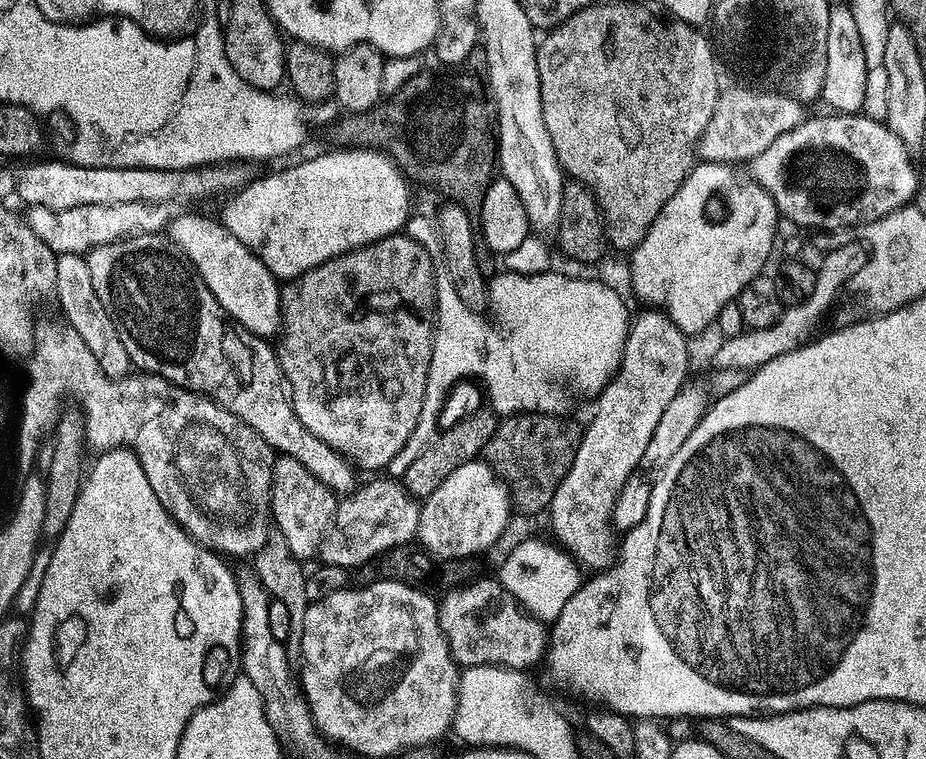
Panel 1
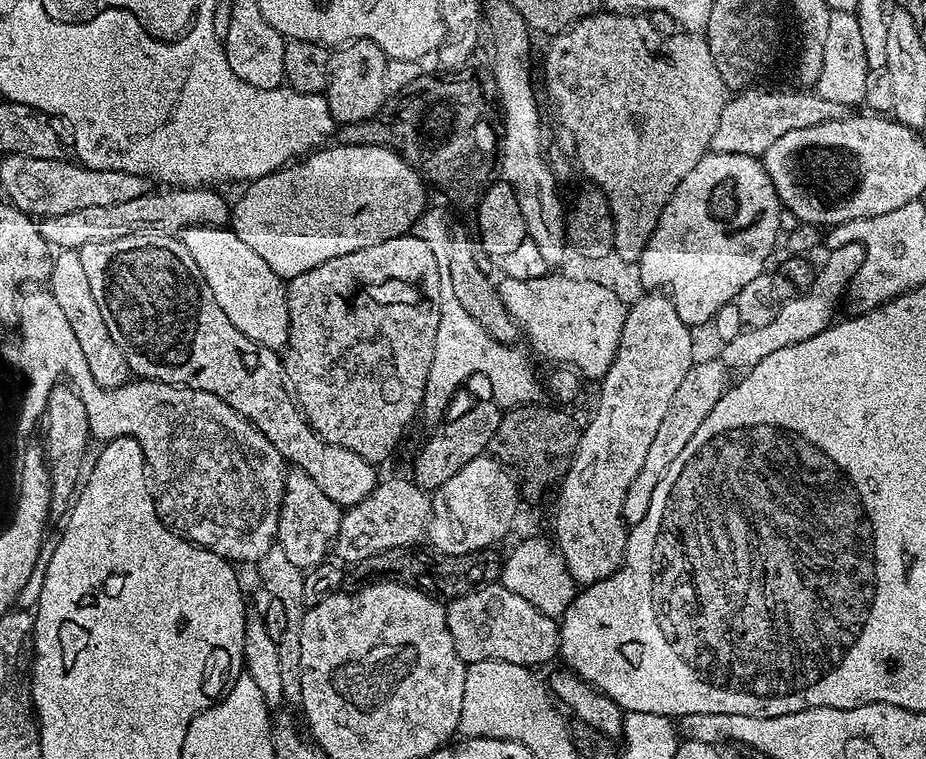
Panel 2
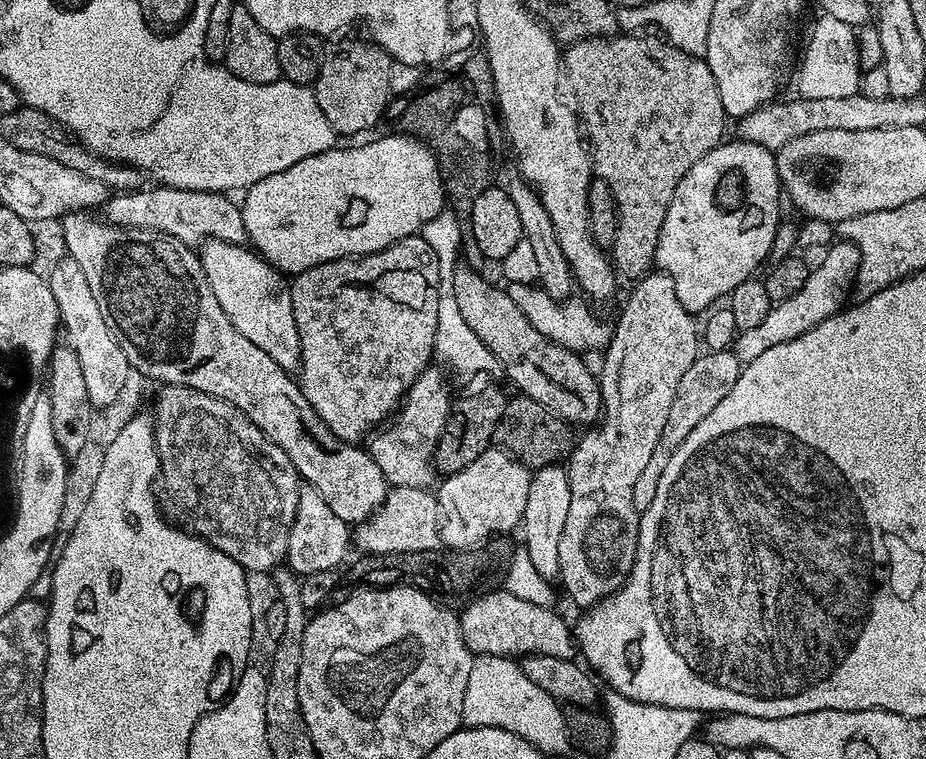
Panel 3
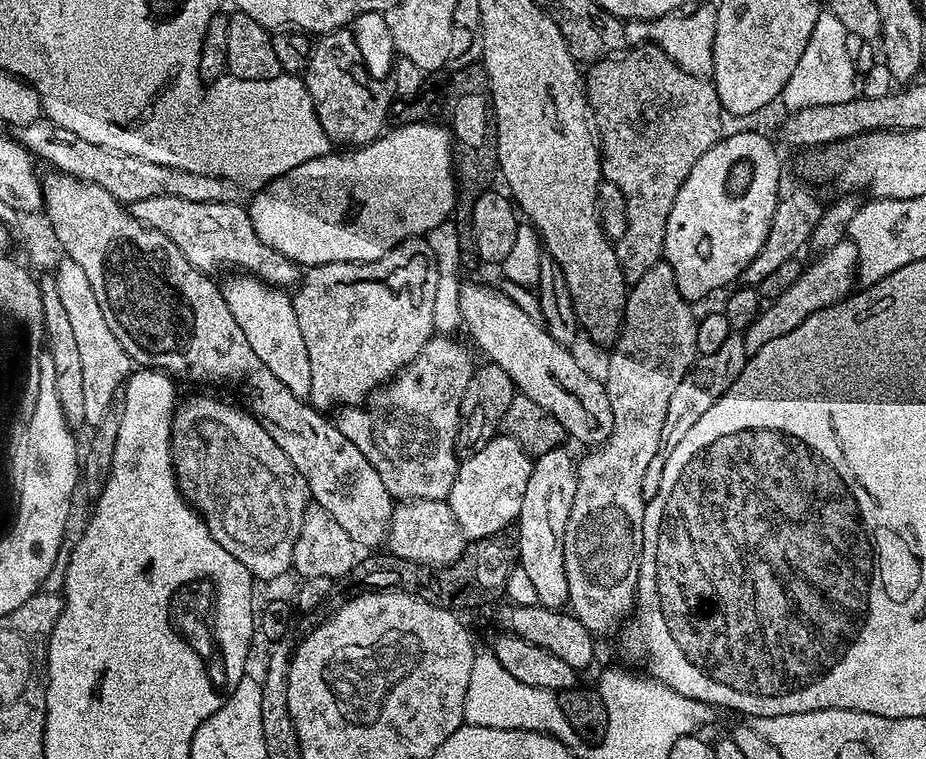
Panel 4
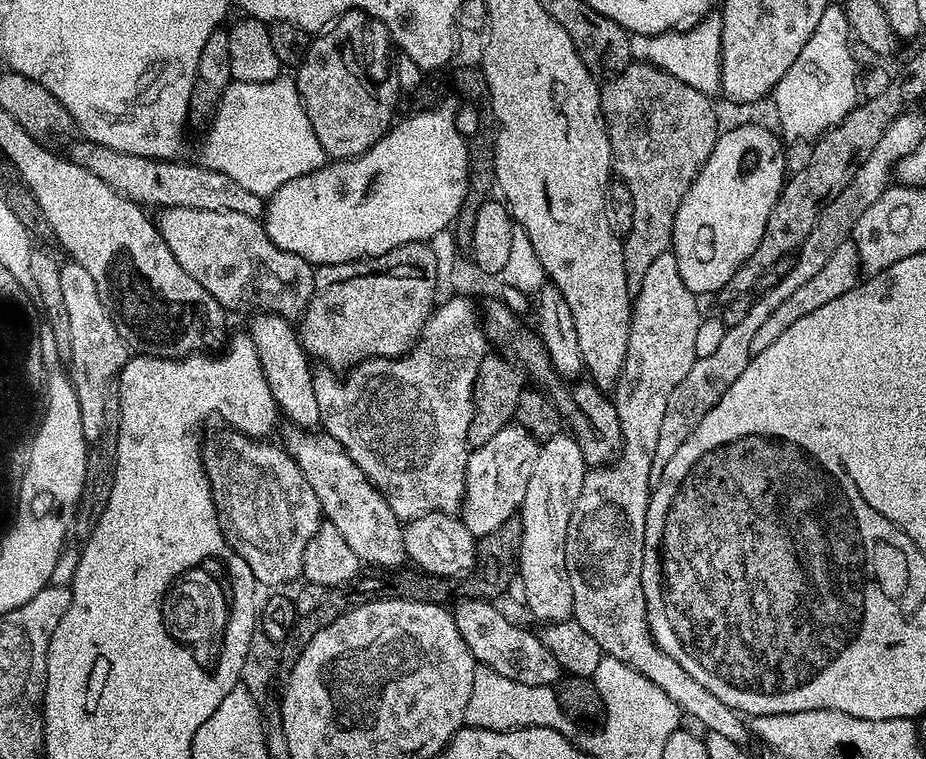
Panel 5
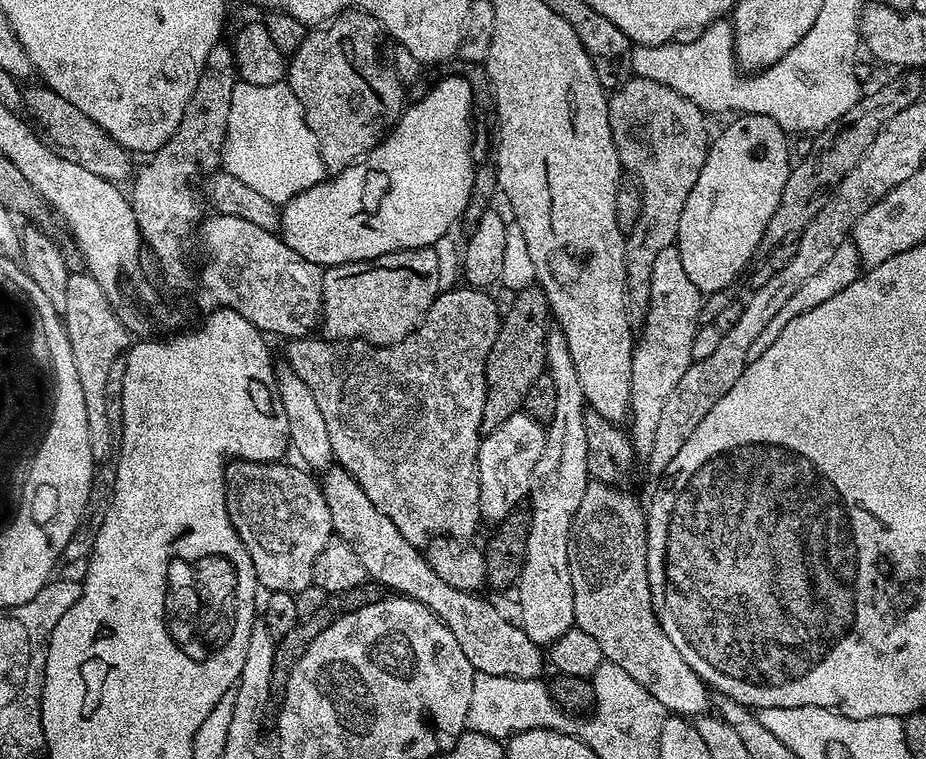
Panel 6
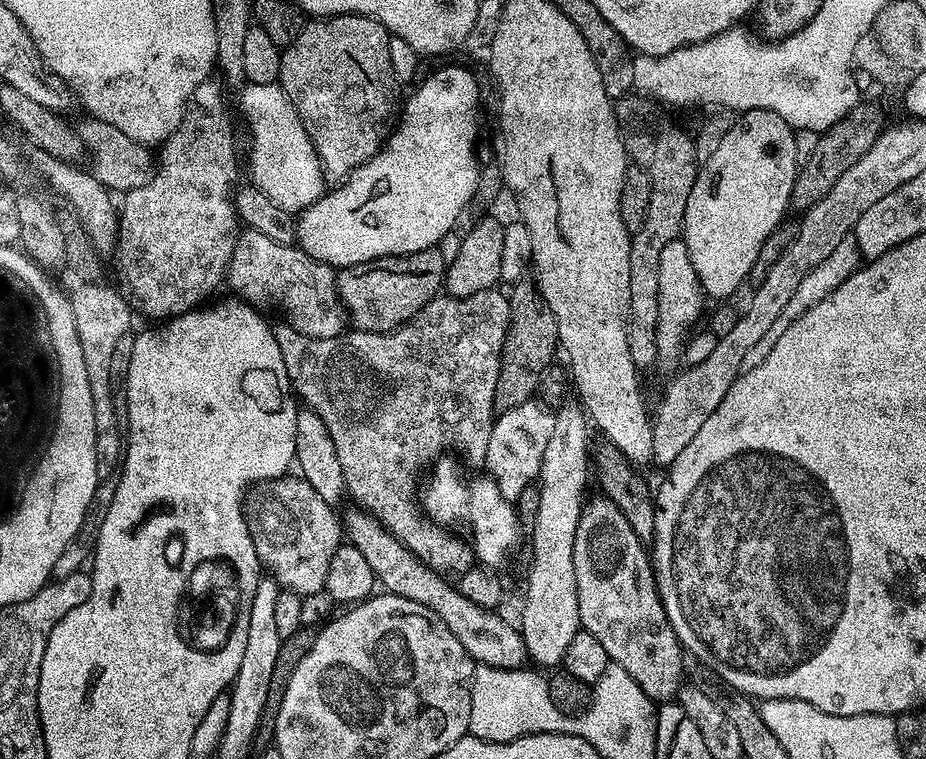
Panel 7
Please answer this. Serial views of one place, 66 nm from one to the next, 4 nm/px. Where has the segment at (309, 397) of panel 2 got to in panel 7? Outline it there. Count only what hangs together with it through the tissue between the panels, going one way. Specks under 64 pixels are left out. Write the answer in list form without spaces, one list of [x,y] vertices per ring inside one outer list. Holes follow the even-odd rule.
[[[439,247],[408,256],[383,256],[336,272],[336,292],[347,319],[361,332],[392,332],[412,320],[441,291],[446,262]]]

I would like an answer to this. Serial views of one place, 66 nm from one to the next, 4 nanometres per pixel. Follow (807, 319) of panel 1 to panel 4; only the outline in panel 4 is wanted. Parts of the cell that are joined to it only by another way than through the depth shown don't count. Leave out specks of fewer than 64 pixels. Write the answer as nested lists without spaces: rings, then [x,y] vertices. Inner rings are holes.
[[[847,238],[838,242],[838,246],[830,246],[819,253],[820,256],[812,265],[805,267],[800,273],[798,282],[786,290],[778,299],[771,301],[756,317],[755,322],[743,329],[744,345],[749,354],[762,350],[766,342],[774,342],[774,338],[782,338],[782,334],[790,334],[794,326],[802,326],[810,314],[822,310],[826,306],[843,300],[857,287],[856,267],[858,262],[858,246]]]

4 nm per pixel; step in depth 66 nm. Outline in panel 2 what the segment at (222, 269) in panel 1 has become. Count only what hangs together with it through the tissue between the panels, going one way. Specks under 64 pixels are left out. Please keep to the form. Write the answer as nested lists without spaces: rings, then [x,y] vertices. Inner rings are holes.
[[[191,224],[179,233],[178,239],[190,250],[198,270],[206,278],[206,286],[214,293],[218,306],[254,342],[273,350],[280,350],[288,342],[288,293],[285,281],[263,258],[258,258],[242,238],[228,226]]]

